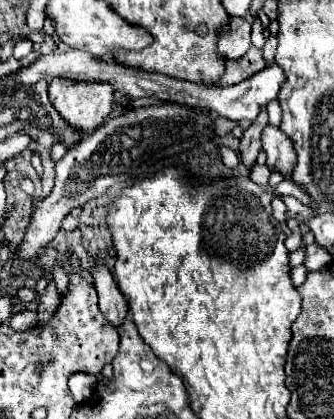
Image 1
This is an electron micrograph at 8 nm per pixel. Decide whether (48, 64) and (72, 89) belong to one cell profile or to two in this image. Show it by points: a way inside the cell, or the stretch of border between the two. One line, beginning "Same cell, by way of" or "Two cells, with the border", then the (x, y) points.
Two cells, with the border (48, 82), (57, 77), (86, 82), (107, 82), (114, 87), (117, 94)

